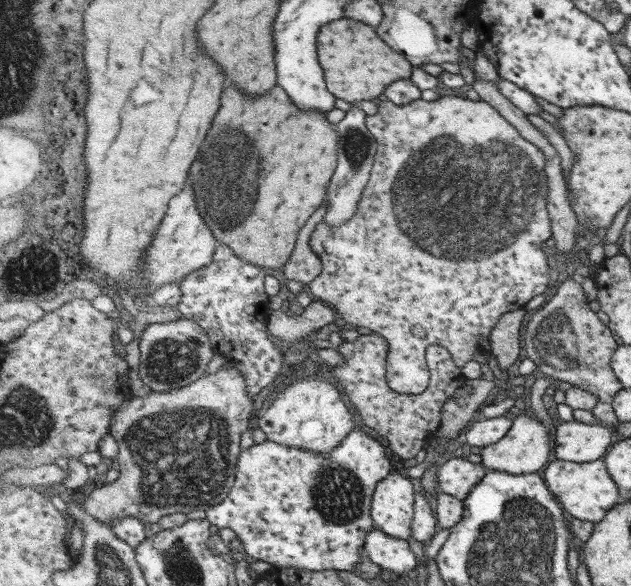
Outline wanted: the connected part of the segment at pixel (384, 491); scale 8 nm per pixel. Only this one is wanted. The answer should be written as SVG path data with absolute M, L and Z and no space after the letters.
M391 473L378 486L376 496L374 497L374 507L372 510L376 528L384 530L389 536L409 540L414 533L415 518L415 494L418 488L415 488L415 481L409 480L407 476L401 473Z

